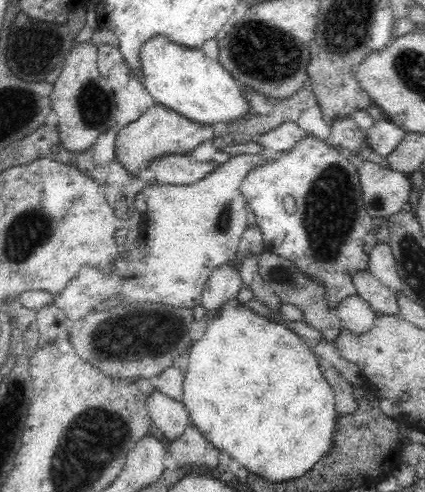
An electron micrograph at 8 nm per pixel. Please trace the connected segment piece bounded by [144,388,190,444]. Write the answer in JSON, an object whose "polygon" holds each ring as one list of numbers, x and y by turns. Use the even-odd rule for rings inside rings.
{"polygon":[[155,388,145,399,144,405,150,421,158,428,157,432,166,438,165,444,180,438,184,434,184,428,190,423,184,403,168,398]]}

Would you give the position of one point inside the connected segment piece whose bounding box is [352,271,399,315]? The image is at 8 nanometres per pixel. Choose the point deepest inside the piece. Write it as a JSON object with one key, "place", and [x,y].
{"place":[379,297]}

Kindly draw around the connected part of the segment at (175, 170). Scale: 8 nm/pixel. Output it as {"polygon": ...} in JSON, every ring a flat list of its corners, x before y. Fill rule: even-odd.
{"polygon":[[187,153,160,156,160,158,152,160,146,169,156,173,156,179,160,183,189,186,206,178,206,174,210,174,218,166,214,161,196,161,191,153]]}

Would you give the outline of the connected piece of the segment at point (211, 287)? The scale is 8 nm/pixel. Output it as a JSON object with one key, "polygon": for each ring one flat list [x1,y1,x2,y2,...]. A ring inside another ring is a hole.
{"polygon":[[231,263,222,264,206,280,203,286,201,305,206,312,214,312,230,298,237,298,243,287,241,273]]}

